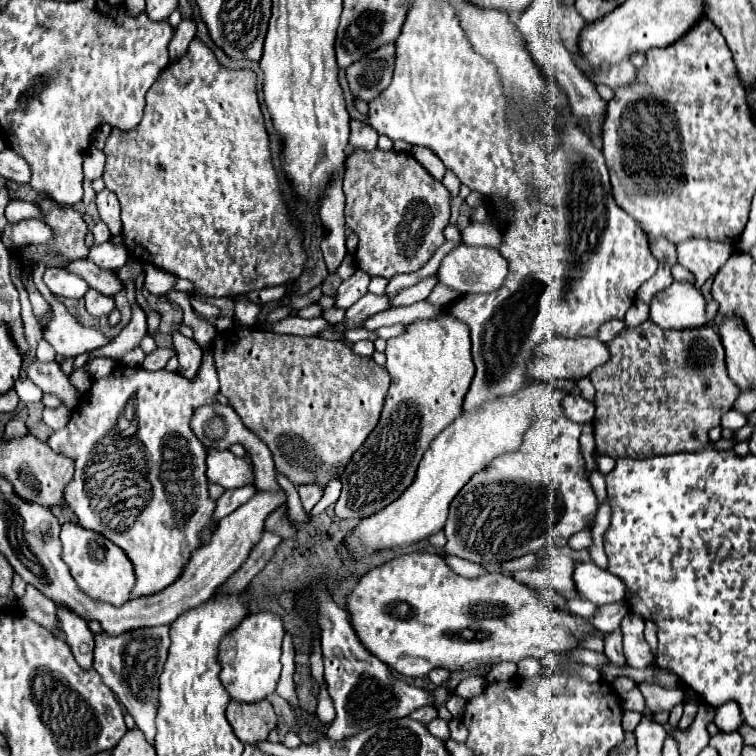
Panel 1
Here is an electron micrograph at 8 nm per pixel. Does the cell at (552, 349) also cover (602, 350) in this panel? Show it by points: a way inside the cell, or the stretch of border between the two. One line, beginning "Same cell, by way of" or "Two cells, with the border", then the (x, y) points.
Same cell, by way of (577, 356)

